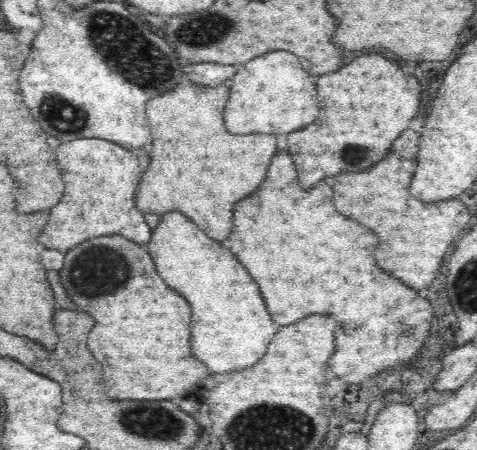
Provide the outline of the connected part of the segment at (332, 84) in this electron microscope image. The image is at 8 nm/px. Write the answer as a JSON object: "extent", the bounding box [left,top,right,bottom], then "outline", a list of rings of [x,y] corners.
{"extent":[289,54,421,190],"outline":[[[383,54],[359,56],[337,72],[321,76],[317,92],[325,104],[317,120],[289,134],[289,152],[297,164],[299,186],[305,190],[327,176],[367,170],[383,160],[393,140],[407,130],[407,124],[415,118],[421,100],[419,80],[407,76]]]}

